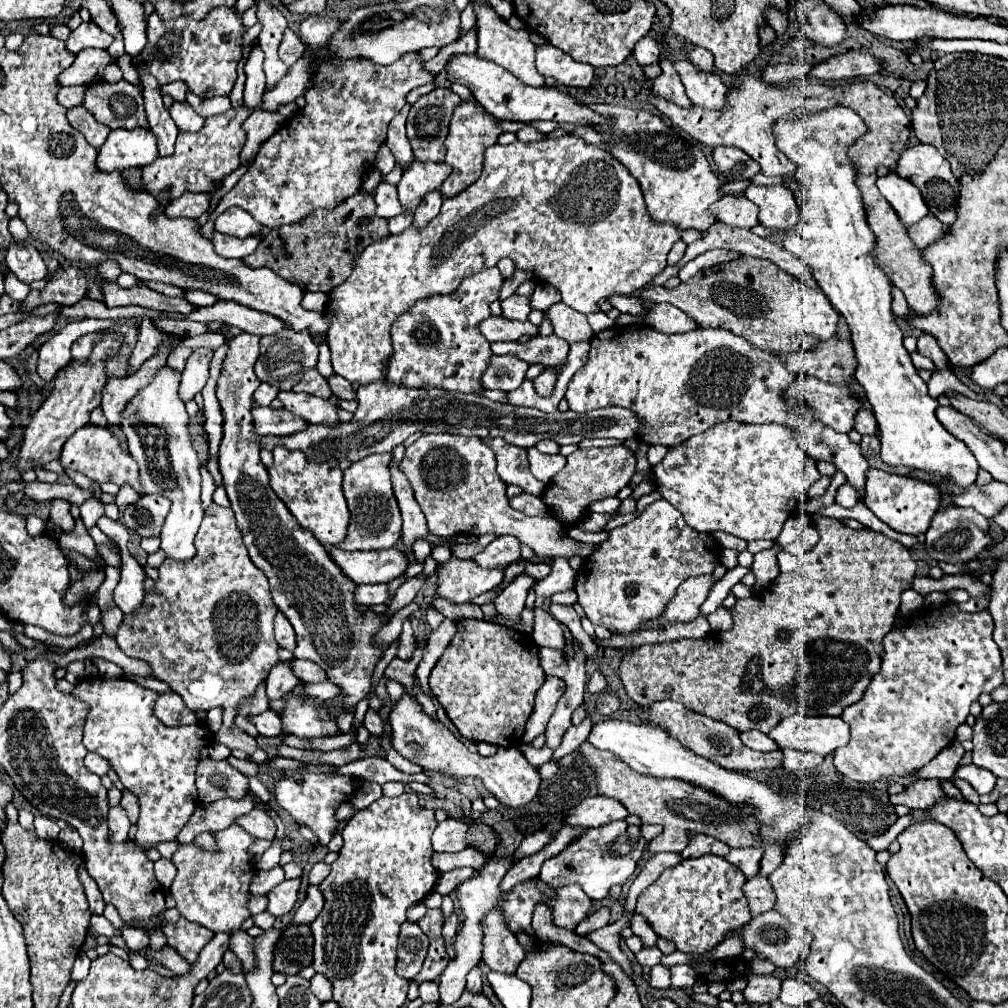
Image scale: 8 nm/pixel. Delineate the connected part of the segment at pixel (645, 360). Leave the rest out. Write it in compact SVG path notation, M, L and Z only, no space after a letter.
M631 324L631 326L613 326L593 336L589 358L585 366L575 372L573 380L569 382L565 398L573 412L587 412L603 406L625 406L637 412L639 418L645 418L645 424L639 430L639 440L647 444L661 444L667 448L677 446L687 438L707 430L715 422L725 422L725 420L753 422L753 424L775 422L775 424L791 426L797 434L801 448L805 448L805 452L811 454L815 460L833 462L837 470L845 474L847 484L857 490L859 502L863 502L869 464L861 454L859 444L851 442L847 434L839 434L833 428L827 428L811 420L811 412L799 412L799 408L795 408L795 412L787 412L787 406L783 404L779 392L787 388L791 380L797 380L797 376L791 376L775 354L755 348L751 342L733 334L731 330L695 328L685 334L661 334L651 328L645 328L643 324Z

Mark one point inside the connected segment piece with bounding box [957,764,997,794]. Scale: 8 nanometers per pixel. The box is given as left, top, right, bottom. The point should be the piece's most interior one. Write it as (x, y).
(981, 780)

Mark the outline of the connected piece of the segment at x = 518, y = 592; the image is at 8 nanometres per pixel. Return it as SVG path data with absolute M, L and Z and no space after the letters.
M521 574L497 596L495 608L505 618L505 626L519 630L521 612L525 608L525 598L527 598L531 584L533 584L533 578L527 574Z

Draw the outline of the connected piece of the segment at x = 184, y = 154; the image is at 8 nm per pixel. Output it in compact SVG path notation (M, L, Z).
M231 108L225 114L207 118L205 126L201 128L201 132L195 132L195 134L193 132L187 132L187 134L179 132L177 142L175 142L175 152L171 156L159 156L153 164L141 168L141 182L145 186L145 192L149 192L153 196L161 196L163 192L167 192L171 200L179 198L185 192L209 192L213 188L215 180L223 180L235 168L239 168L239 152L241 152L241 146L243 146L243 140L245 140L241 124L243 124L245 118L247 118L247 110L245 108L239 108L239 110Z

